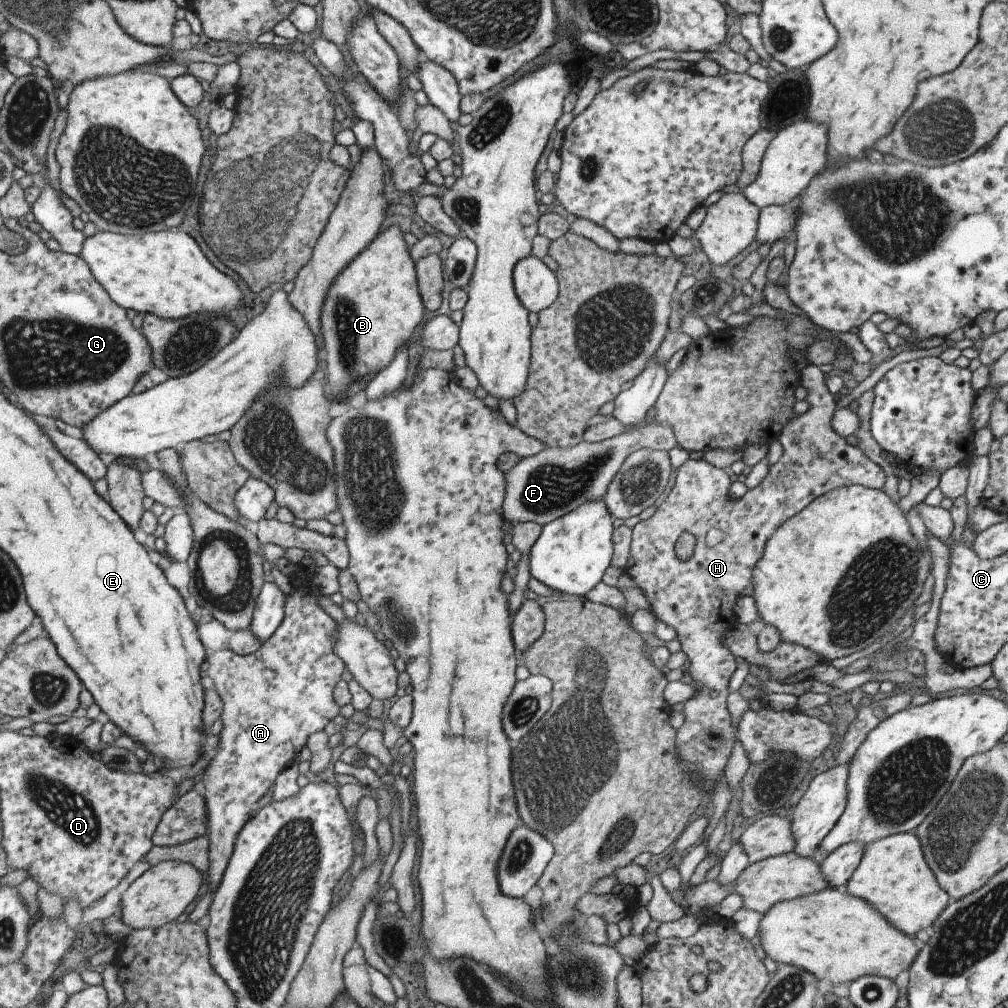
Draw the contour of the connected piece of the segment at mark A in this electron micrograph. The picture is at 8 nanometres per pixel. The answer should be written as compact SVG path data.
M286 566L287 570L285 571L287 576L291 580L293 587L293 592L291 594L285 595L285 608L283 608L283 620L277 629L259 646L259 649L256 652L251 654L239 655L231 650L217 651L214 654L211 654L207 657L207 662L209 662L209 668L207 668L207 674L211 676L214 682L214 689L221 700L221 731L217 735L218 742L215 747L215 752L213 752L213 757L210 758L205 766L201 778L199 780L199 786L203 792L203 800L205 800L205 816L207 816L207 842L209 842L209 852L207 852L207 858L209 858L209 864L207 864L207 888L208 890L216 890L217 883L220 881L223 870L231 858L233 852L233 846L235 846L235 838L239 834L239 830L243 828L243 824L257 812L257 801L267 792L269 786L273 785L275 778L296 758L296 755L300 749L305 745L307 738L310 734L314 734L320 731L323 731L325 726L330 720L335 718L339 714L339 706L335 704L333 700L333 690L335 684L339 682L345 666L343 662L333 654L333 644L335 644L335 623L334 621L321 609L321 606L317 604L317 598L319 598L319 591L316 591L312 586L311 570L301 569L300 566Z

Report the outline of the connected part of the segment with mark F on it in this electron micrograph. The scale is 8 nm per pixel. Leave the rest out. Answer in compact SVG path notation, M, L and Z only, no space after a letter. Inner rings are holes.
M649 422L649 424L643 424L641 428L633 428L629 432L613 436L608 440L601 440L601 442L580 441L574 446L547 448L535 455L521 457L511 470L502 474L503 482L505 482L503 484L505 494L503 494L503 500L501 500L502 521L507 522L509 526L515 526L515 524L521 524L521 522L533 522L539 527L543 527L545 524L575 510L575 508L579 508L587 500L602 500L619 466L631 452L641 448L669 451L675 447L673 430L667 424L663 426L659 422Z

